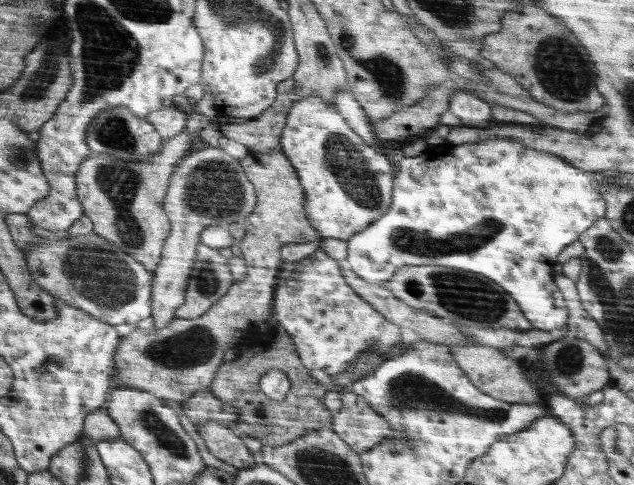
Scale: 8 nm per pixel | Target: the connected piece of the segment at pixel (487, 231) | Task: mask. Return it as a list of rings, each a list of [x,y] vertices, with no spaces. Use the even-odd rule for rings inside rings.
[[[498,137],[481,140],[480,144],[461,144],[458,146],[438,144],[435,147],[429,147],[428,150],[424,150],[415,157],[405,157],[401,147],[399,150],[392,150],[389,157],[396,165],[395,194],[392,206],[375,224],[347,240],[347,257],[344,259],[344,264],[348,268],[352,269],[361,279],[376,284],[384,284],[386,281],[390,281],[403,266],[436,265],[470,270],[474,273],[483,274],[503,286],[503,289],[510,293],[511,297],[519,303],[523,314],[534,329],[544,331],[564,327],[567,329],[568,313],[570,311],[567,309],[567,303],[563,298],[562,291],[558,290],[558,287],[554,284],[555,278],[552,278],[552,272],[554,272],[554,266],[558,264],[559,254],[572,242],[578,241],[580,234],[590,229],[607,212],[607,201],[599,193],[592,174],[578,170],[575,166],[570,166],[568,161],[555,154],[548,154],[544,151],[534,150],[532,147],[525,147],[521,142],[514,139],[499,139]]]

